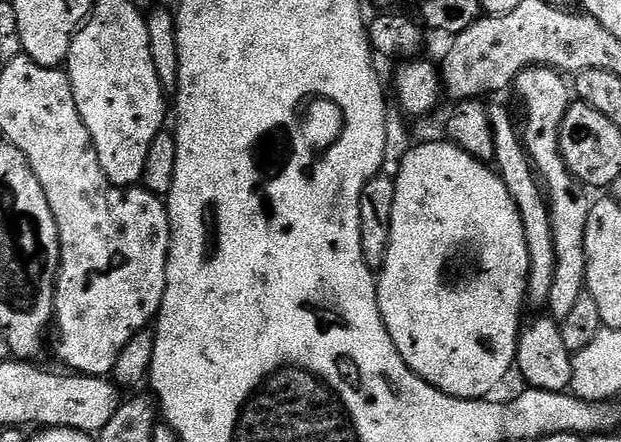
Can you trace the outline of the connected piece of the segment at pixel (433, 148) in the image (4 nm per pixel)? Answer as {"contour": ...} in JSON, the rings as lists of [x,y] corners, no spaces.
{"contour":[[[449,140],[442,142],[426,142],[423,146],[411,145],[410,150],[400,164],[397,177],[394,178],[396,200],[392,204],[390,217],[390,247],[388,256],[384,260],[378,279],[378,303],[380,316],[386,325],[388,336],[392,336],[392,344],[404,356],[408,368],[418,374],[430,386],[444,392],[453,398],[468,398],[482,400],[490,394],[506,378],[509,370],[513,371],[518,356],[518,336],[522,332],[524,317],[522,318],[522,305],[528,302],[530,288],[530,257],[526,243],[526,229],[520,220],[518,201],[508,192],[506,182],[493,165],[473,158]]]}

